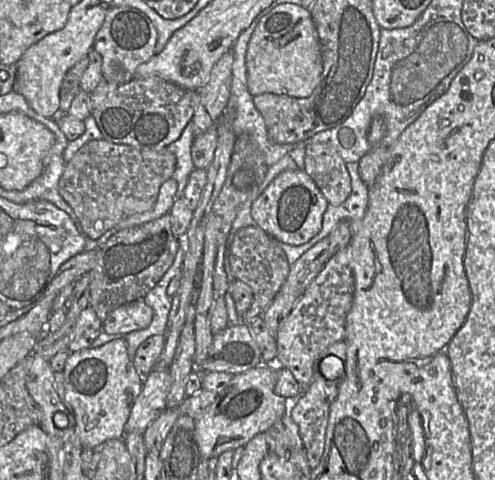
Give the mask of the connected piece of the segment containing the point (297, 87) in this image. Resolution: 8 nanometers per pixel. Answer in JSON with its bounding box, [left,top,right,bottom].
[245,3,323,98]

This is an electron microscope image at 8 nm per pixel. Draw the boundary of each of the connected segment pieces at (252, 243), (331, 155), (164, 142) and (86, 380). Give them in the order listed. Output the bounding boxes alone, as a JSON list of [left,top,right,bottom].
[[229,226,290,325],[303,144,351,206],[91,76,198,150],[63,337,143,449]]

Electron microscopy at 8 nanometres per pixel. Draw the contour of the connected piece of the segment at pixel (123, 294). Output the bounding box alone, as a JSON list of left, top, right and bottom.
[89,215,179,321]

